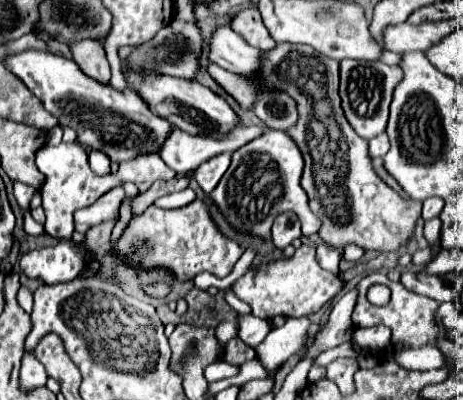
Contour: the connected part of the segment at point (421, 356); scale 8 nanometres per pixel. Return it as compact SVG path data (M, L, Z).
M418 347L418 349L406 349L394 355L394 359L404 365L406 369L420 369L420 371L428 371L428 369L438 369L444 365L444 355L436 349L436 347Z

